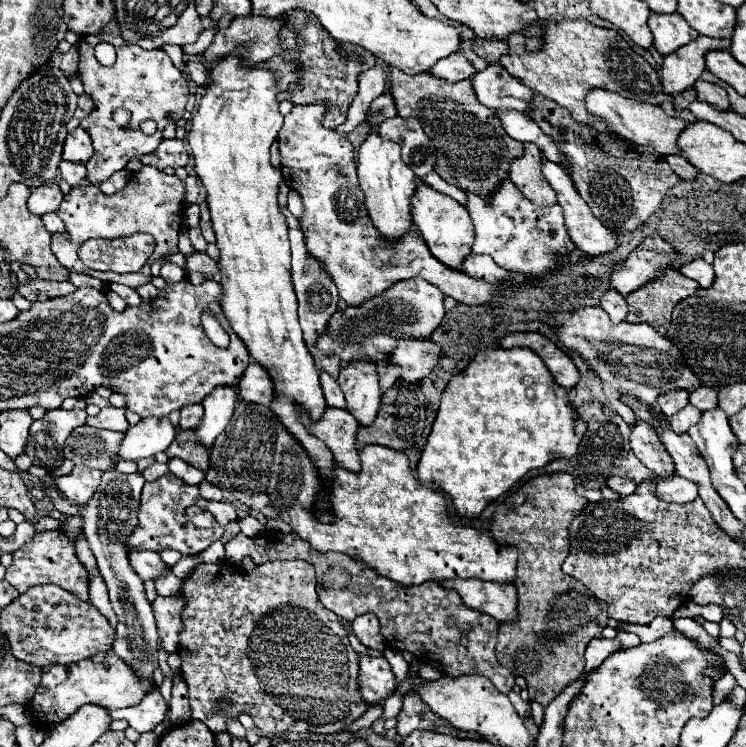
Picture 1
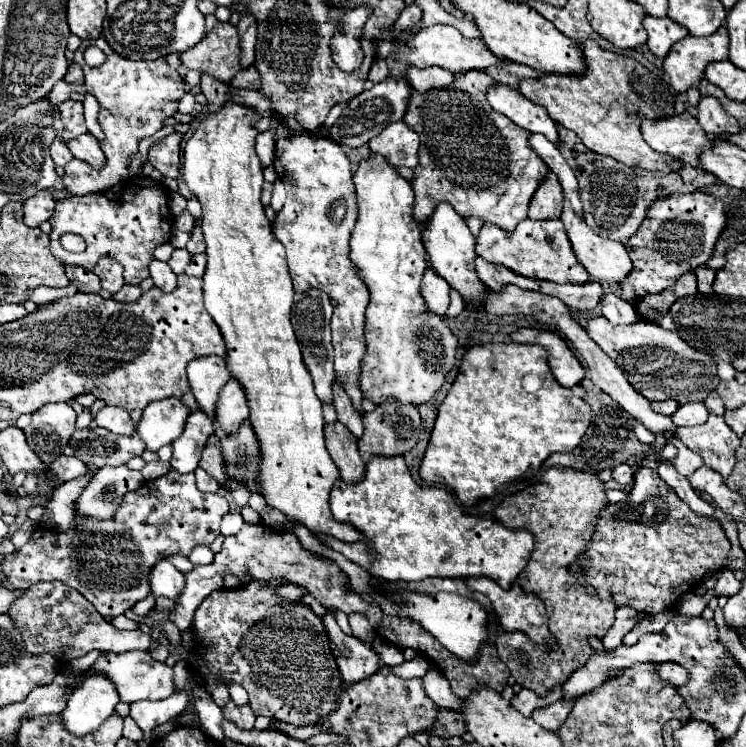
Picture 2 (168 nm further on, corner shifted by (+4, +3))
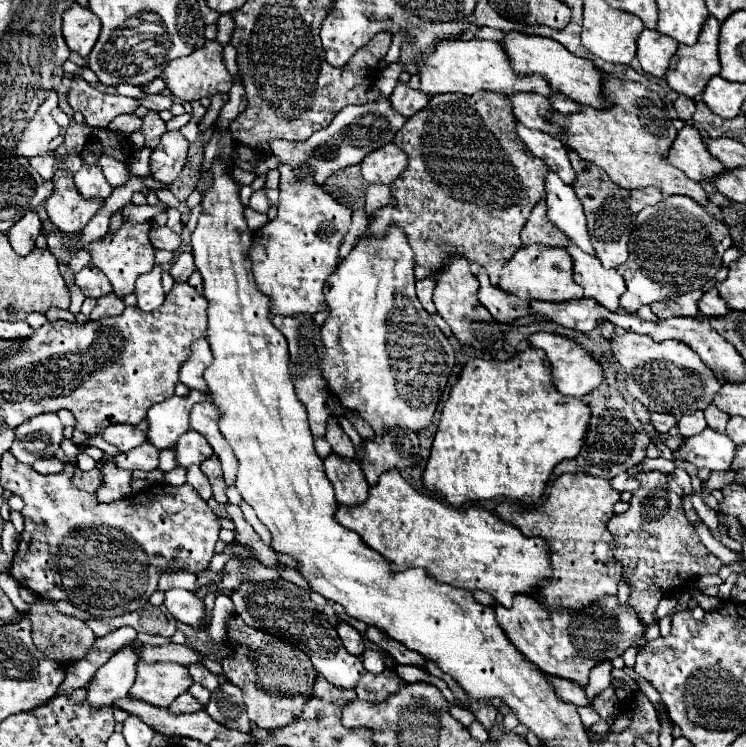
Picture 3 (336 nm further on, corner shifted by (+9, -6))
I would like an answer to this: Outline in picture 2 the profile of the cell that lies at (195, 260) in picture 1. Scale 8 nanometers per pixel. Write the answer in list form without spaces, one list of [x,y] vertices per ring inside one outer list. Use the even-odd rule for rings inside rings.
[[[175,249],[171,259],[167,261],[169,267],[173,269],[175,275],[181,275],[185,271],[185,267],[189,265],[189,255],[187,255],[187,249]]]

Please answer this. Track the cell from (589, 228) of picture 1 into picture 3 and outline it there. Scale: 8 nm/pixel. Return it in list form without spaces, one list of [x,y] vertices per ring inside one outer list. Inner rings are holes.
[[[572,240],[568,242],[566,252],[572,256],[574,280],[584,288],[584,296],[594,298],[598,304],[606,306],[612,312],[618,310],[618,298],[626,290],[626,284],[618,270],[602,268],[598,256],[582,252]]]

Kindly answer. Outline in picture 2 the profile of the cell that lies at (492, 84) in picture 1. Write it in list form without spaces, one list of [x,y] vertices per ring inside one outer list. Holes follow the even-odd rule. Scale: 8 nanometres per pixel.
[[[497,85],[493,87],[493,91],[487,93],[487,99],[497,113],[507,115],[521,129],[529,133],[541,133],[555,145],[561,143],[557,125],[549,119],[547,111],[543,111],[543,107],[531,103],[529,99],[523,99],[519,91],[511,91],[511,87]]]

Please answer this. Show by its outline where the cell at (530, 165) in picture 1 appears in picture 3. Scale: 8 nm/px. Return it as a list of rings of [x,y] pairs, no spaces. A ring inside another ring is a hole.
[[[540,200],[522,228],[522,246],[546,244],[564,248],[566,242],[568,238],[564,236],[564,232],[560,232],[560,228],[554,228],[554,224],[550,224],[550,218],[546,216],[546,200]]]

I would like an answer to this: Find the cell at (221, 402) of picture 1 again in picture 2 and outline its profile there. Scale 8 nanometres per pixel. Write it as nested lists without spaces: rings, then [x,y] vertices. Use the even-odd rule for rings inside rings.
[[[219,355],[193,359],[187,365],[187,379],[201,411],[215,419],[215,399],[219,389],[231,379],[231,373],[225,367],[225,359]]]

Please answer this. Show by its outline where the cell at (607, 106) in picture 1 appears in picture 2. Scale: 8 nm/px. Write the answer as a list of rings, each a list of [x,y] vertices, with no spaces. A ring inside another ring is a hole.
[[[687,111],[663,121],[643,121],[641,129],[649,147],[673,155],[691,167],[697,167],[701,151],[711,147],[711,139]]]

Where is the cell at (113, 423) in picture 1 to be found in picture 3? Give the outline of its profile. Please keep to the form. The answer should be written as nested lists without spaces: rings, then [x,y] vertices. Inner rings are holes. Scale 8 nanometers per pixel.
[[[108,424],[100,428],[100,436],[106,442],[114,444],[118,450],[132,450],[146,442],[146,434],[130,424]]]

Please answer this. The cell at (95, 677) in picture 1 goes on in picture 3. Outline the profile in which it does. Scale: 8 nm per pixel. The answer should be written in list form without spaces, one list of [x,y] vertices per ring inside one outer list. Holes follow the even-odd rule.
[[[138,662],[136,682],[130,690],[130,698],[146,700],[148,704],[166,708],[176,696],[186,692],[190,684],[192,678],[182,664]]]

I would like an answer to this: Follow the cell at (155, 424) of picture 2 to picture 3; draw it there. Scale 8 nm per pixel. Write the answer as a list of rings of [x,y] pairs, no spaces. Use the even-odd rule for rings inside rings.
[[[192,390],[188,396],[172,396],[164,402],[154,404],[148,410],[148,442],[158,450],[174,448],[176,440],[190,428],[190,408],[196,402],[204,402],[208,396],[204,392]]]

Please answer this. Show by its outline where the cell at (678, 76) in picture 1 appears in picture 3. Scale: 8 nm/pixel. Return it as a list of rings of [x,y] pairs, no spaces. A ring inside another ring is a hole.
[[[708,16],[702,36],[694,46],[678,46],[676,54],[670,58],[670,66],[666,70],[666,82],[668,86],[678,92],[680,96],[694,98],[696,94],[702,94],[708,80],[720,72],[720,58],[718,58],[718,38],[720,38],[720,22],[714,16]]]

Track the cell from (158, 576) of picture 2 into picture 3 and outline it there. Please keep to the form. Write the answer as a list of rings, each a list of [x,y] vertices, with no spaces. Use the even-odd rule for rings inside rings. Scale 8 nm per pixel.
[[[170,588],[164,592],[164,606],[176,620],[186,622],[194,628],[200,628],[204,620],[204,602],[198,600],[192,592]]]

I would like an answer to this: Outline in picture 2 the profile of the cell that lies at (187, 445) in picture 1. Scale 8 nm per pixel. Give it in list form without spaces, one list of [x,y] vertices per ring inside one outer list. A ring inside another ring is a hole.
[[[207,441],[205,449],[203,449],[203,459],[199,461],[199,467],[203,467],[211,477],[215,477],[219,485],[227,485],[229,475],[225,473],[223,453],[221,453],[221,447],[217,447],[213,441]]]

